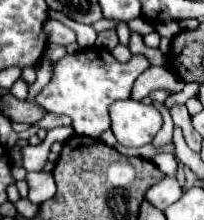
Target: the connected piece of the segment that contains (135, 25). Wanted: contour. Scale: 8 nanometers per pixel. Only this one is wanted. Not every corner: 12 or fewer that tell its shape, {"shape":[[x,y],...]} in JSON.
{"shape":[[142,17],[129,21],[131,31],[142,36],[155,31],[154,23]]}

